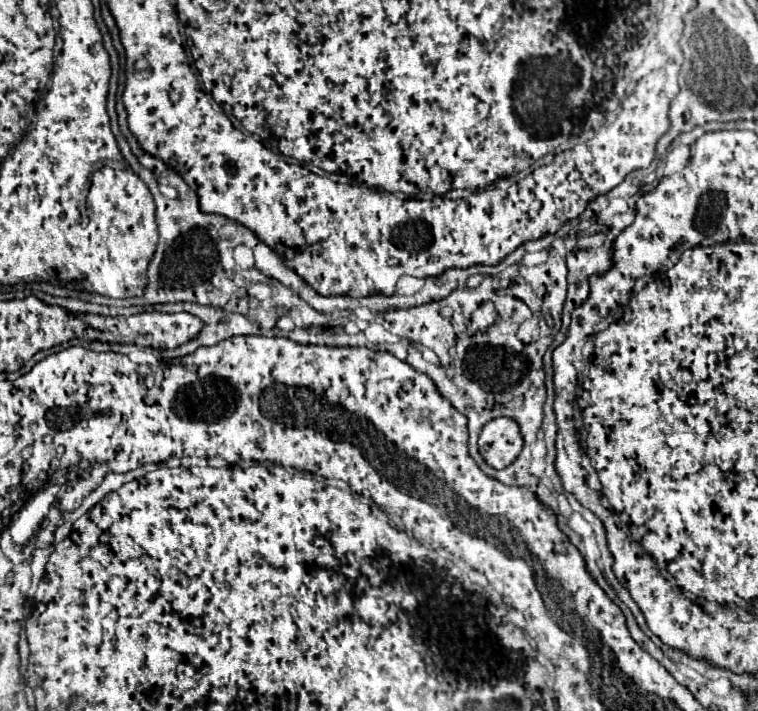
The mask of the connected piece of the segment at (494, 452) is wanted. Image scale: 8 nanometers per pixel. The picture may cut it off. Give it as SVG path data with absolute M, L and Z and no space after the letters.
M498 417L484 425L478 445L488 465L492 465L494 469L504 469L520 455L524 439L514 419Z

